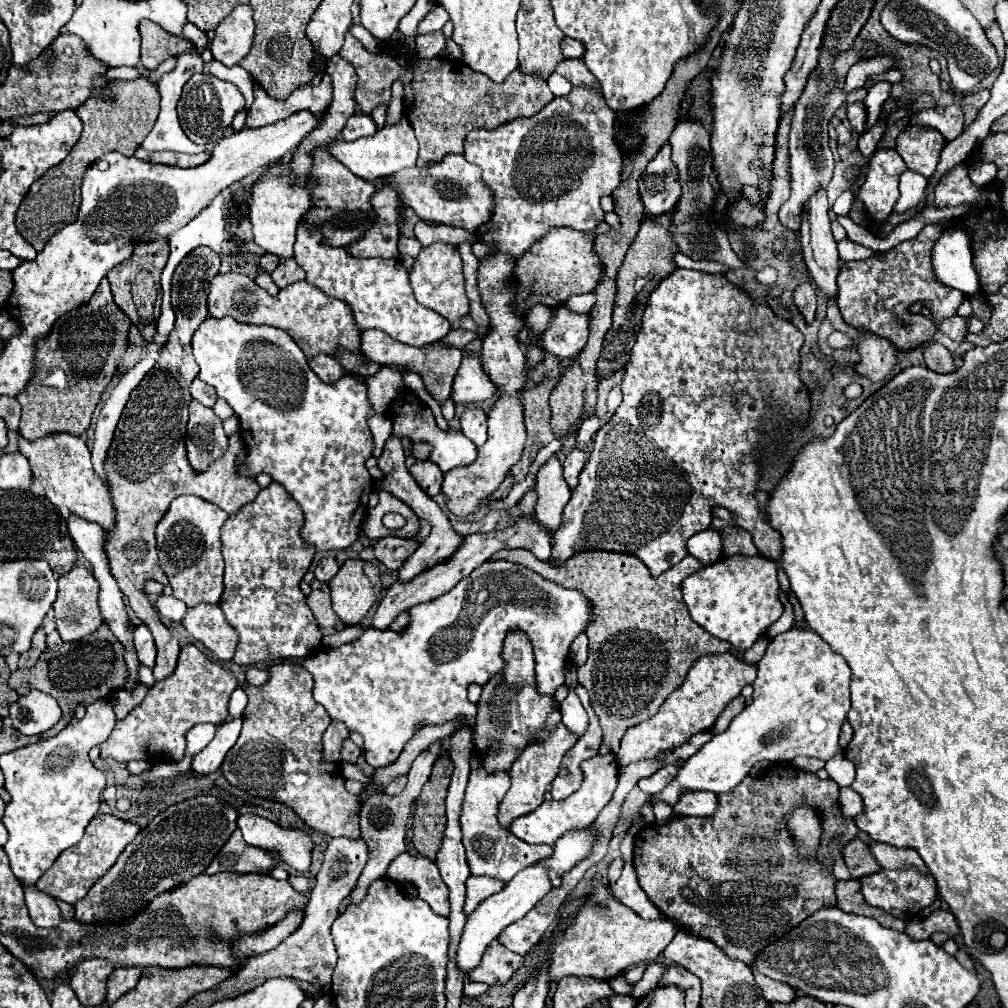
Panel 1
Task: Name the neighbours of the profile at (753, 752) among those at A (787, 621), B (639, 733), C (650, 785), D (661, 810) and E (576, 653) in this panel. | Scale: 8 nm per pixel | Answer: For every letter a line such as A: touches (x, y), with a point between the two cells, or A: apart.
A: touches (782, 633)
B: touches (756, 674)
C: touches (668, 781)
D: touches (662, 802)
E: apart

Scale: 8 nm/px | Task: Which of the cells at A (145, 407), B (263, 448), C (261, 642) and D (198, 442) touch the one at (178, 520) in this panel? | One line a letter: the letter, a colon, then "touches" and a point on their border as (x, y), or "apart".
A: touches (163, 516)
B: apart
C: touches (222, 558)
D: apart

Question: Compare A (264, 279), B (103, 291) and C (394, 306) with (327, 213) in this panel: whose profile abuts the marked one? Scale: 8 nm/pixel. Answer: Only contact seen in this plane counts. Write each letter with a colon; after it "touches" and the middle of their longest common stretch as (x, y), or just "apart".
A: apart
B: apart
C: touches (322, 234)

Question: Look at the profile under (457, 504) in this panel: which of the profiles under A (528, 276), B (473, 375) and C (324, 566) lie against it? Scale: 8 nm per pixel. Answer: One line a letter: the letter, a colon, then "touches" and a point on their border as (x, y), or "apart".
A: touches (527, 251)
B: touches (489, 374)
C: apart

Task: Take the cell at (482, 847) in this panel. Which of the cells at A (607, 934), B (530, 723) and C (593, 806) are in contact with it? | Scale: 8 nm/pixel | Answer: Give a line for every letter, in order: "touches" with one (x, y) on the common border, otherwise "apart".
A: apart
B: touches (488, 771)
C: touches (528, 841)

